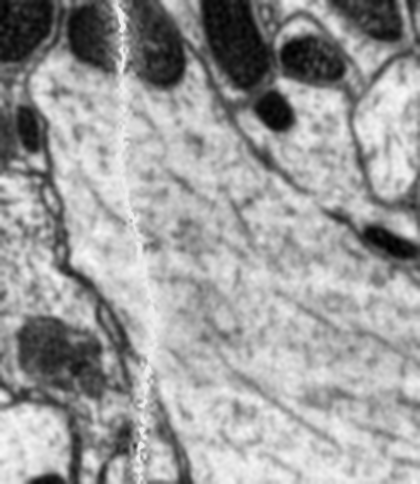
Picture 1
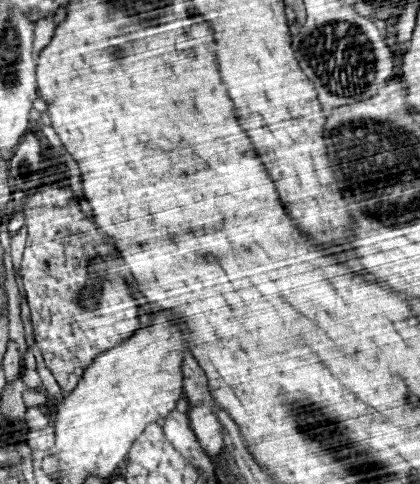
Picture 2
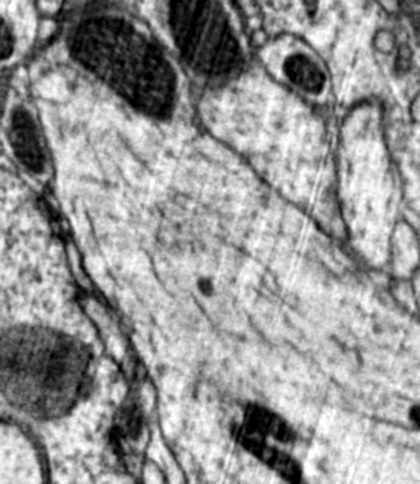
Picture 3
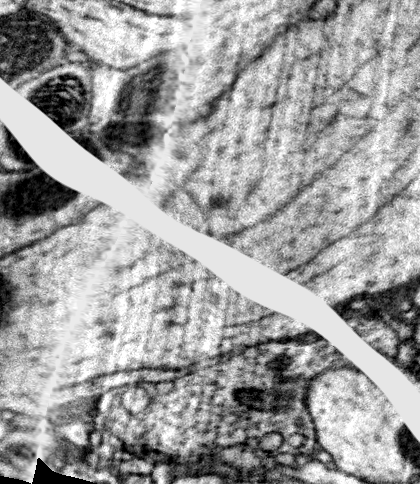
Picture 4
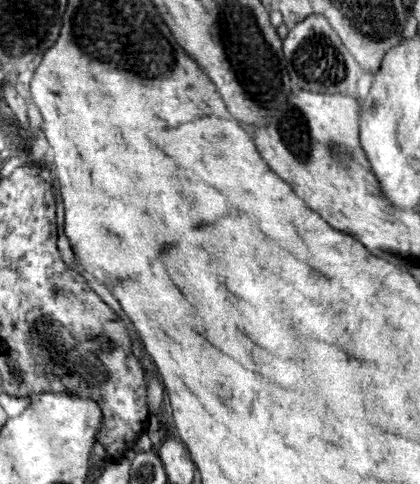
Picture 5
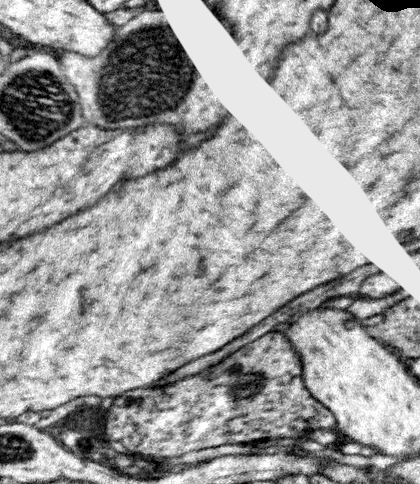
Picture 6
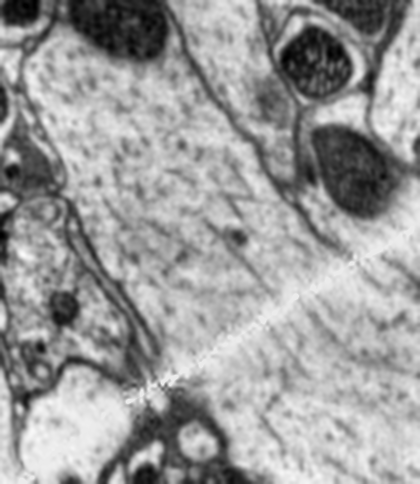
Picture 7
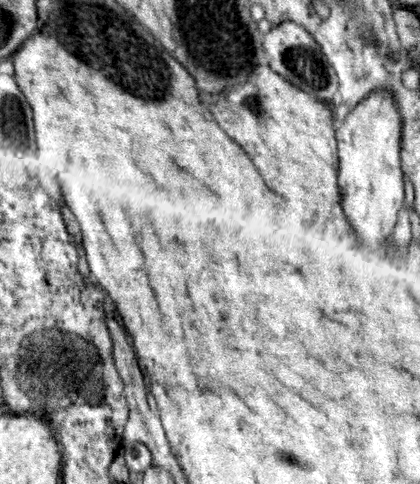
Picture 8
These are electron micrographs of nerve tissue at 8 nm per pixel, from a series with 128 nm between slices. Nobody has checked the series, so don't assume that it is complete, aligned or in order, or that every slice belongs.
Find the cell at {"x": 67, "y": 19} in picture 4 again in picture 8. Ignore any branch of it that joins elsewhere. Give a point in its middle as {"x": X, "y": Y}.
{"x": 371, "y": 180}

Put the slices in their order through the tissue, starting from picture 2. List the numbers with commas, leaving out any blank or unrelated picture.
2, 6, 7, 4, 5, 1, 8, 3

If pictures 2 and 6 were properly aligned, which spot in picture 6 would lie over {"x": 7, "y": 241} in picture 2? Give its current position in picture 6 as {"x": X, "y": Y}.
{"x": 156, "y": 463}

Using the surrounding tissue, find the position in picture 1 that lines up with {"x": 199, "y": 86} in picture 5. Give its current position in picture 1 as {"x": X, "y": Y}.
{"x": 203, "y": 81}

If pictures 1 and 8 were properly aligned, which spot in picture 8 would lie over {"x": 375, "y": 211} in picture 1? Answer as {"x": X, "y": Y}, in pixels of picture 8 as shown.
{"x": 365, "y": 230}

